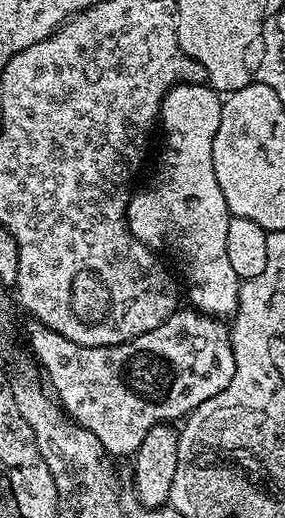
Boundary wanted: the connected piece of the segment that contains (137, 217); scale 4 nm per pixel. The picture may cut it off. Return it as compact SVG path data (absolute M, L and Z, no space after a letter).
M184 82L172 88L165 96L163 107L159 110L161 130L163 126L163 155L159 167L151 178L151 183L143 191L132 193L127 201L127 227L131 235L147 246L172 246L183 257L183 270L187 273L185 298L194 309L220 320L234 315L239 308L239 287L241 280L229 264L225 239L229 232L229 220L233 217L231 209L221 196L221 184L217 184L217 172L213 172L213 136L221 125L223 98L220 91L207 84Z

